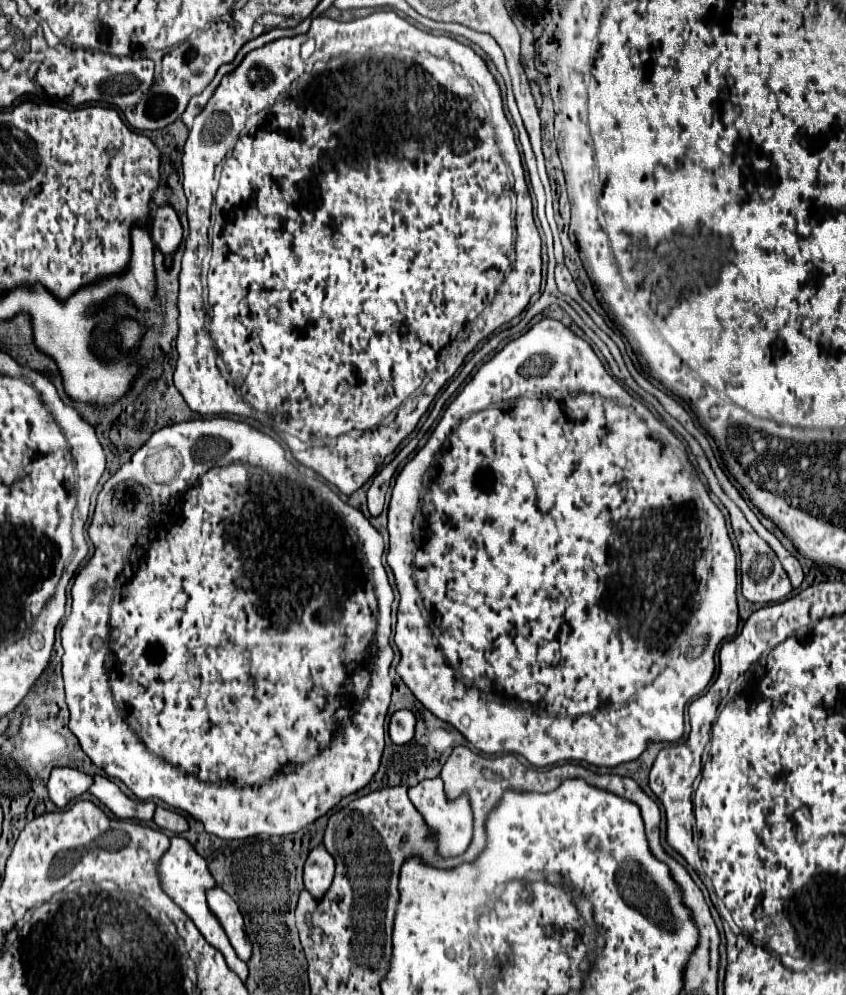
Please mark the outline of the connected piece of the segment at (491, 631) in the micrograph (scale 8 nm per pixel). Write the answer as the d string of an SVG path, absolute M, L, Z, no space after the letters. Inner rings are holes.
M543 318L529 332L525 332L523 336L519 336L519 338L511 340L509 344L505 344L505 348L501 352L497 352L489 362L485 362L477 370L477 374L465 384L465 388L459 392L459 396L447 406L441 422L433 430L433 434L427 440L427 444L399 472L397 484L393 488L391 502L389 502L391 544L389 544L389 552L387 552L387 562L393 568L393 574L395 574L395 580L397 580L397 588L399 588L399 594L401 594L401 602L399 602L399 610L397 610L397 628L395 628L395 646L401 652L401 660L397 664L397 674L403 678L407 688L415 694L415 698L427 710L431 710L437 718L453 724L477 750L481 750L485 754L507 754L507 752L521 754L537 768L553 766L557 762L567 762L567 760L575 760L575 762L585 760L587 764L593 764L593 766L609 766L609 768L613 768L617 764L637 760L641 756L641 752L647 748L647 742L677 742L683 736L687 700L691 700L691 696L697 696L699 692L703 692L707 688L707 684L713 678L713 670L715 670L713 656L715 656L717 646L723 642L723 638L727 638L727 636L737 632L737 620L739 620L737 618L736 595L738 571L736 553L729 534L727 534L725 518L722 512L711 500L706 486L695 473L696 470L692 463L688 461L684 444L666 425L661 423L663 422L648 408L645 408L639 400L635 400L629 392L625 392L625 388L614 377L605 372L601 360L597 358L597 354L591 350L591 346L583 338L573 334L559 320ZM565 714L581 714L581 718L565 718Z

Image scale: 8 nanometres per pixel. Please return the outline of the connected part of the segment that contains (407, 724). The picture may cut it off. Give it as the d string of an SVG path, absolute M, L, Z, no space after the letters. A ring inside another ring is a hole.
M397 710L389 720L389 736L395 744L407 744L413 738L415 714L411 710Z

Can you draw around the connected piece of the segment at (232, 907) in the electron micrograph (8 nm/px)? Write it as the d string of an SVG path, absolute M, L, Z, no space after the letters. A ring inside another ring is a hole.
M217 886L207 892L207 904L213 910L213 914L217 916L217 920L221 922L221 926L225 928L229 942L235 948L237 956L243 962L247 962L251 958L253 946L249 940L245 940L245 922L243 922L243 916L239 912L235 900Z

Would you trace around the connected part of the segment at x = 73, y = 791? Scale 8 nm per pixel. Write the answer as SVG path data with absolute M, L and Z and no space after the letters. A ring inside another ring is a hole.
M69 766L53 768L49 778L49 798L55 802L55 806L65 808L73 798L87 792L91 784L93 778L81 770Z

